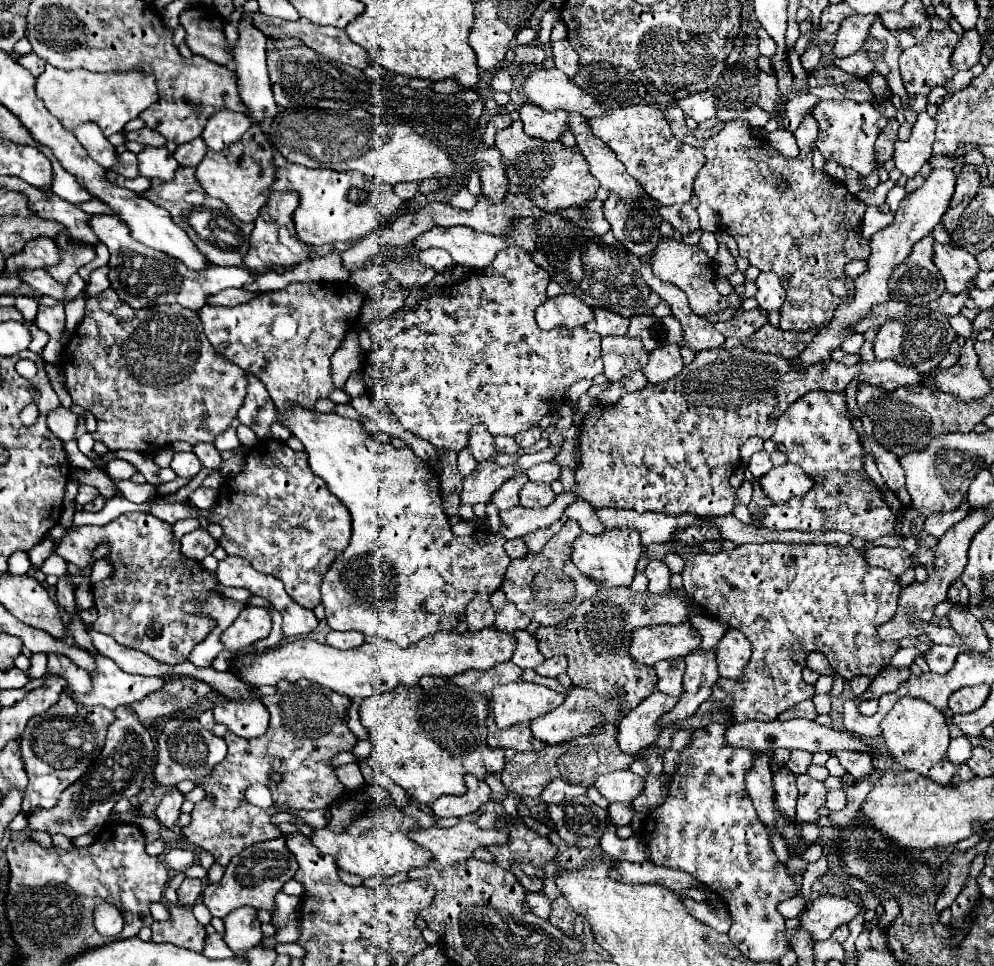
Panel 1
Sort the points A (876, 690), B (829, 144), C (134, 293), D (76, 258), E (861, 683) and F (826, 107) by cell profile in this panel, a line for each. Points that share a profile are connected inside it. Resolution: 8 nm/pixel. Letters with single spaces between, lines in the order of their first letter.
A
B F
C
D
E

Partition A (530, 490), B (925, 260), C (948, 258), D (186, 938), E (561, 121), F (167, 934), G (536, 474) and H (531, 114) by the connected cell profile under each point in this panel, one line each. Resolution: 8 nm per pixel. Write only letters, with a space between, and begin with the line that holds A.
A
B
C
D F
E H
G

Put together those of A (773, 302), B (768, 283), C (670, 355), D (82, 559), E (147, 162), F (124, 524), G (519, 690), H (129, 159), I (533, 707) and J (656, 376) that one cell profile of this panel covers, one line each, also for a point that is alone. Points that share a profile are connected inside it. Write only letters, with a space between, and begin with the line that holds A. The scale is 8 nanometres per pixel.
A B
C J
D F
E
G I
H

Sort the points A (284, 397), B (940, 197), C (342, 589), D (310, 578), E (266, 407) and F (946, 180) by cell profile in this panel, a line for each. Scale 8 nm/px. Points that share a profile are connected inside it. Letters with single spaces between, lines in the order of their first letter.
A
B F
C
D
E

